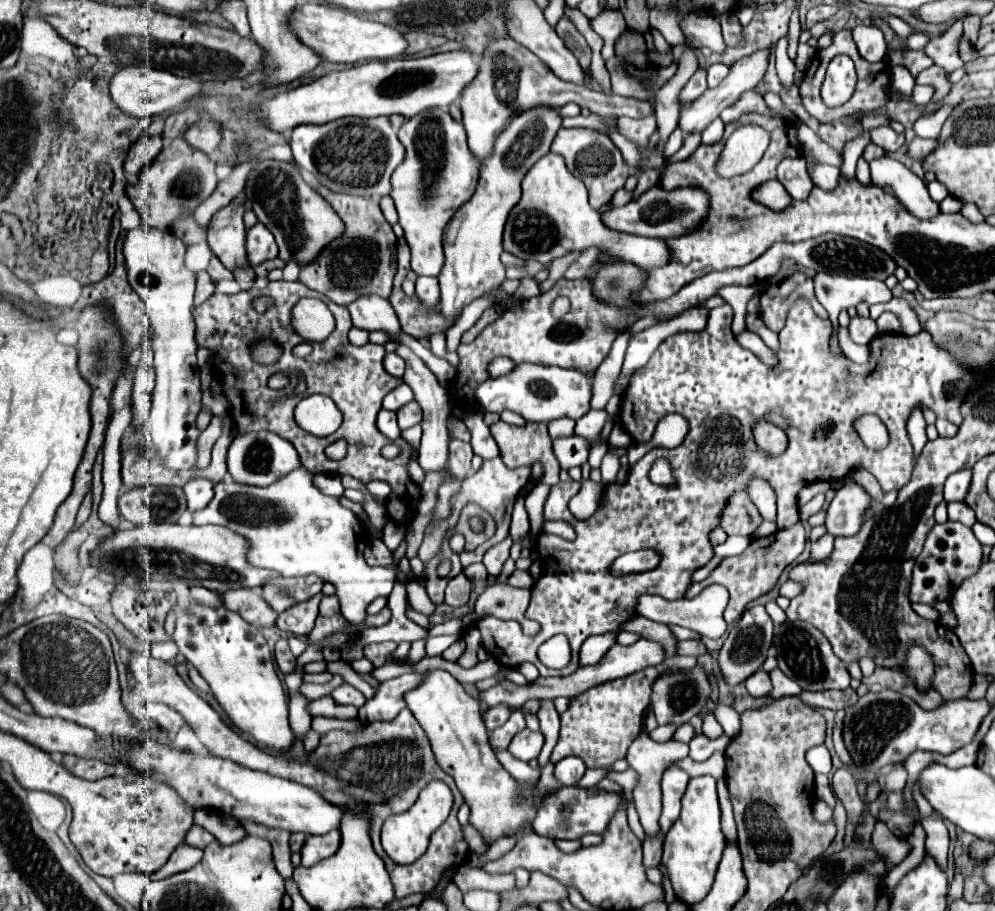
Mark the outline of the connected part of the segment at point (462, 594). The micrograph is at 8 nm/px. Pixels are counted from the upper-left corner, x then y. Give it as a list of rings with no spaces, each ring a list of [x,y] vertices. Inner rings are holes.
[[[458,573],[452,581],[448,581],[446,587],[446,603],[452,607],[462,607],[468,601],[472,583],[464,573]]]

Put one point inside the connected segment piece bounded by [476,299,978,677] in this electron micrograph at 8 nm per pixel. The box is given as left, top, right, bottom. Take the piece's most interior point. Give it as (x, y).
(721, 388)

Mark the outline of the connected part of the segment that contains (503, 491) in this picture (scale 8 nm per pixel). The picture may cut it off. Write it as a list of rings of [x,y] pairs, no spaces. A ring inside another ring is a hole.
[[[496,457],[496,459],[488,459],[488,461],[484,461],[482,463],[482,467],[474,473],[474,475],[470,475],[468,479],[464,479],[464,487],[460,489],[460,495],[456,497],[456,507],[454,507],[454,515],[452,515],[452,519],[448,519],[448,523],[444,523],[442,525],[442,529],[438,529],[438,531],[448,531],[448,529],[454,529],[454,525],[458,523],[458,517],[460,517],[460,513],[462,513],[462,509],[464,509],[464,505],[468,505],[468,503],[476,503],[478,507],[482,507],[482,509],[486,509],[492,517],[494,517],[494,521],[496,521],[496,533],[494,533],[494,537],[490,539],[490,541],[486,541],[484,545],[480,545],[478,549],[474,549],[472,553],[464,553],[464,567],[468,567],[468,565],[472,565],[472,563],[480,563],[482,561],[482,555],[492,547],[492,545],[496,545],[496,543],[500,543],[506,535],[508,535],[508,527],[510,527],[510,513],[512,513],[512,505],[514,505],[514,499],[516,499],[516,495],[518,495],[518,491],[528,483],[528,477],[530,477],[530,467],[518,467],[518,469],[508,469],[504,463],[502,463],[502,459],[500,457]]]

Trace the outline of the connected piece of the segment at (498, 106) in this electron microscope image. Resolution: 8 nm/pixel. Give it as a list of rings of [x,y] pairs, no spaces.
[[[498,39],[484,53],[480,75],[476,75],[472,87],[468,87],[468,91],[464,93],[464,99],[460,99],[460,109],[464,115],[462,123],[468,133],[468,147],[482,167],[482,161],[494,153],[496,137],[512,123],[514,117],[534,107],[558,109],[570,101],[578,103],[580,107],[588,107],[592,113],[602,117],[612,115],[640,119],[648,115],[648,111],[652,111],[652,105],[648,101],[620,97],[614,93],[598,93],[588,87],[576,87],[574,83],[562,81],[536,55],[532,55],[532,51],[516,43],[514,39]]]

